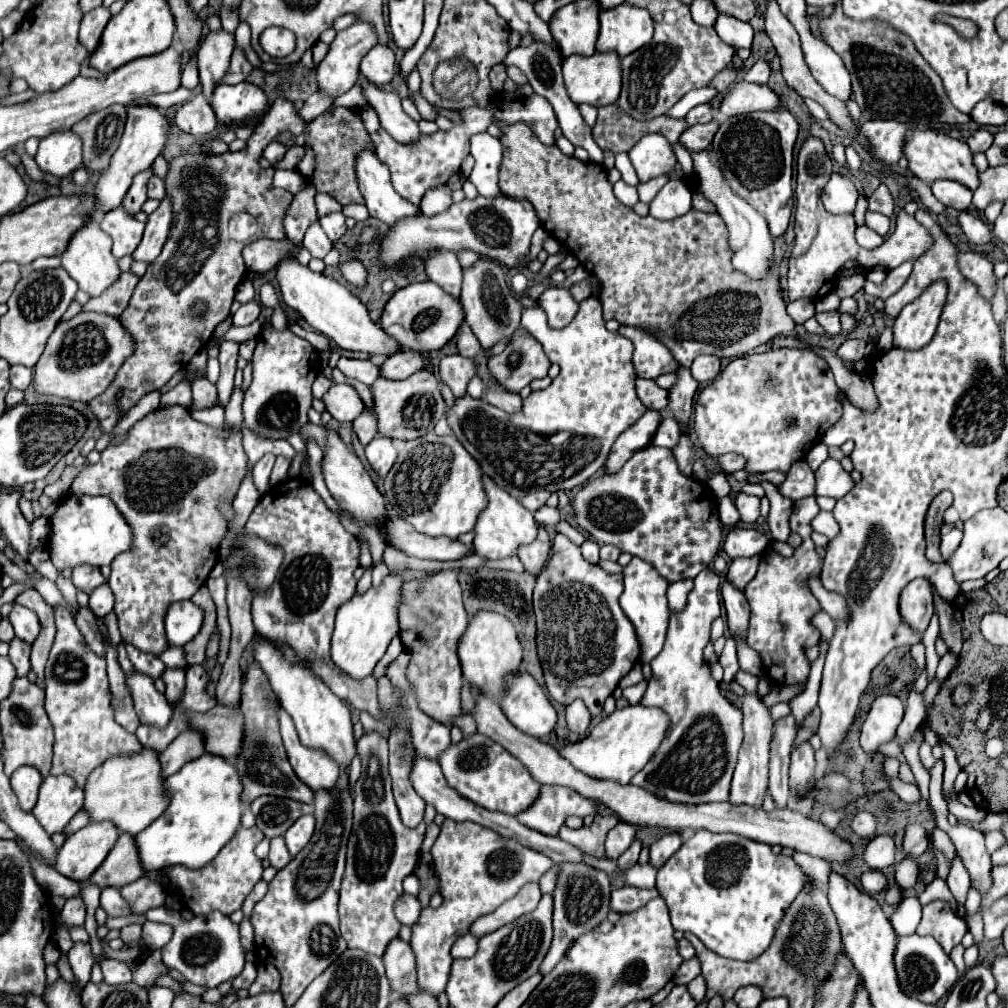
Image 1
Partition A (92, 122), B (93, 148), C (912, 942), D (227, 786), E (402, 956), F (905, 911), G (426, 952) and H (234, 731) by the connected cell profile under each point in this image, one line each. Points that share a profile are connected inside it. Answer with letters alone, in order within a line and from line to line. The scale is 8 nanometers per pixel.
A B
C
D
E
F
G
H

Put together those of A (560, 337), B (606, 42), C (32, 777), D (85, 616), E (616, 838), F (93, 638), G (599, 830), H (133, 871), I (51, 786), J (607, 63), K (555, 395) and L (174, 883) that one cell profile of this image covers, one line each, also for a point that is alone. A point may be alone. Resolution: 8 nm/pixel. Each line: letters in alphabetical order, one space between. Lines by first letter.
A K
B
C
D F
E
G
H
I
J
L

